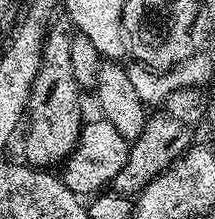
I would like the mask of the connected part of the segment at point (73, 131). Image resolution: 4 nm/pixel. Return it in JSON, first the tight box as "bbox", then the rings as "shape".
{"bbox":[24,28,83,167],"shape":[[[50,28],[42,43],[41,62],[38,74],[35,75],[33,86],[30,89],[30,97],[27,110],[27,125],[29,134],[25,137],[24,160],[34,167],[57,167],[72,153],[81,134],[83,116],[81,117],[81,89],[77,86],[79,71],[71,67],[71,43],[73,37],[65,34],[61,29]]]}

